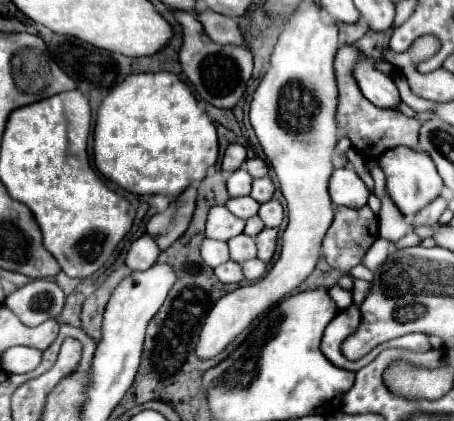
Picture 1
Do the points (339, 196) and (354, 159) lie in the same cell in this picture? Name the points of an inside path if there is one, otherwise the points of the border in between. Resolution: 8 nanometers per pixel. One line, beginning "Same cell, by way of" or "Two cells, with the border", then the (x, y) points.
Two cells, with the border (346, 166), (350, 169), (353, 169), (359, 175), (360, 179), (362, 179), (362, 181), (367, 185), (371, 194)

